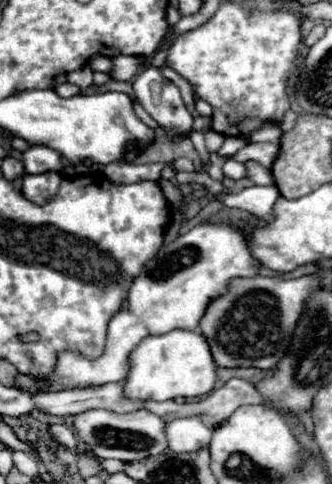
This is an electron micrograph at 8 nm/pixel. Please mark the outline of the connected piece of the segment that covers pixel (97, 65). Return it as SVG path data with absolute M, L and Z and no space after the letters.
M95 55L95 57L91 57L89 65L91 65L93 71L105 71L105 73L111 71L111 59L109 59L109 57L103 57L103 55Z

